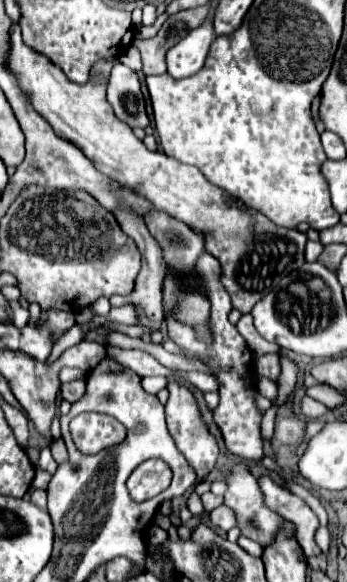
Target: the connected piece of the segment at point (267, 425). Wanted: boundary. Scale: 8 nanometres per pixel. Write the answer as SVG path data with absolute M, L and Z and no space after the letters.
M274 404L268 410L266 410L261 425L262 437L268 439L272 438L274 434L274 426L277 410L278 407Z

